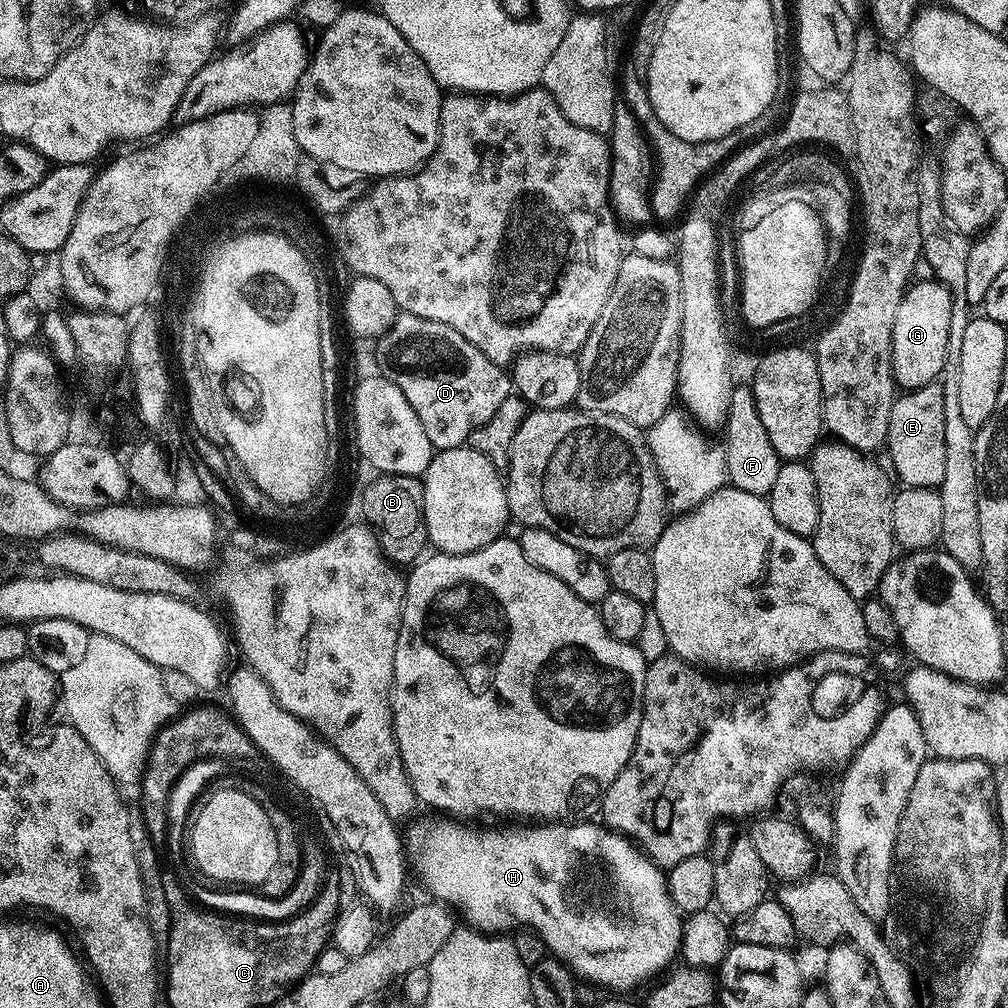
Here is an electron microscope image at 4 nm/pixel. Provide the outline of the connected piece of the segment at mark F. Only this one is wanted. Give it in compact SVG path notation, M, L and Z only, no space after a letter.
M733 387L732 401L728 407L728 419L722 425L723 432L728 484L738 490L746 490L746 494L767 497L774 482L778 479L778 470L782 461L780 455L774 450L774 446L770 446L770 437L766 434L766 426L762 426L762 418L758 418L758 406L754 402L751 387Z

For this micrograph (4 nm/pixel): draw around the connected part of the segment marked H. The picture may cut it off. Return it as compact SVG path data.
M440 818L440 821L420 820L409 832L406 832L406 856L410 861L411 871L413 868L420 875L421 882L428 887L428 892L432 895L429 897L435 898L445 906L451 906L457 913L460 911L464 915L463 923L467 927L485 934L508 934L511 928L531 930L540 936L547 951L581 981L589 980L600 988L609 988L612 991L609 993L612 994L628 994L631 993L628 992L631 988L636 988L647 980L655 981L669 967L667 964L675 956L677 959L684 939L684 920L670 896L665 869L658 867L624 833L613 832L611 828L600 822L592 823L596 822L532 822L529 823L529 828L468 829L464 825L467 823L456 818Z

